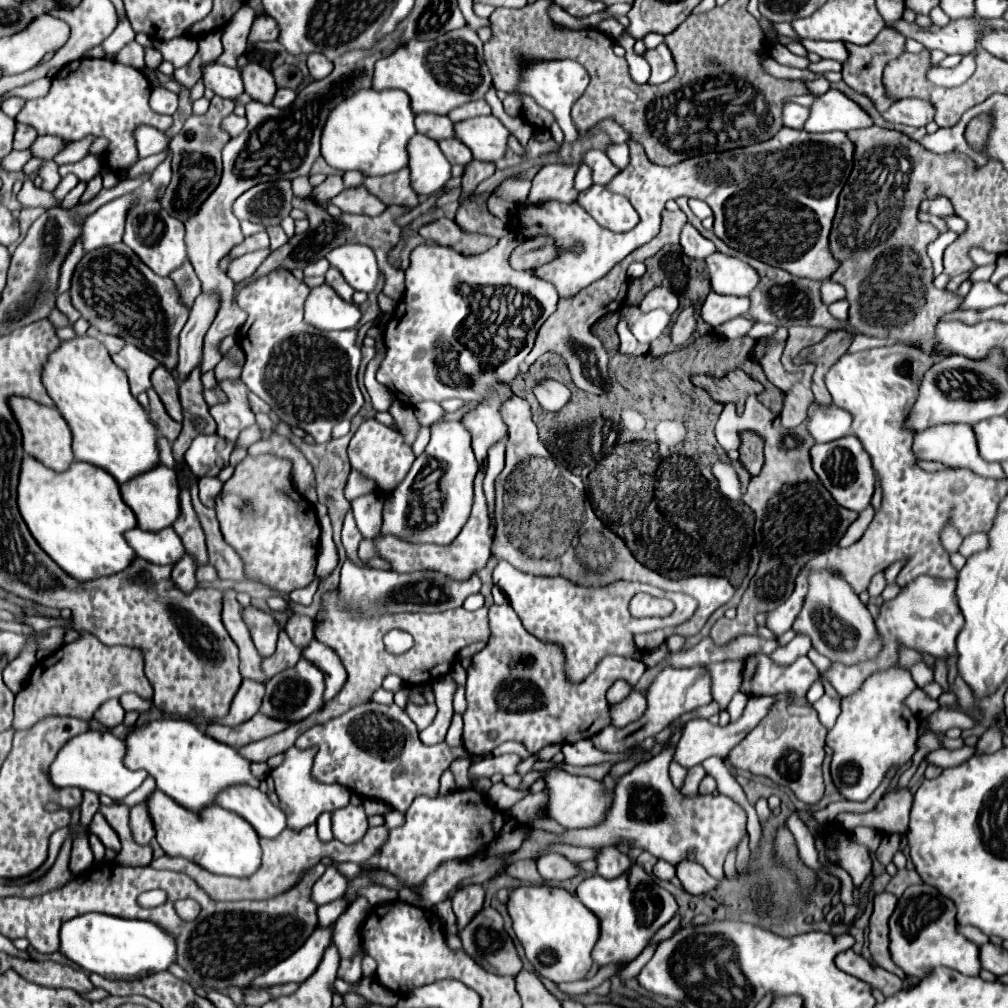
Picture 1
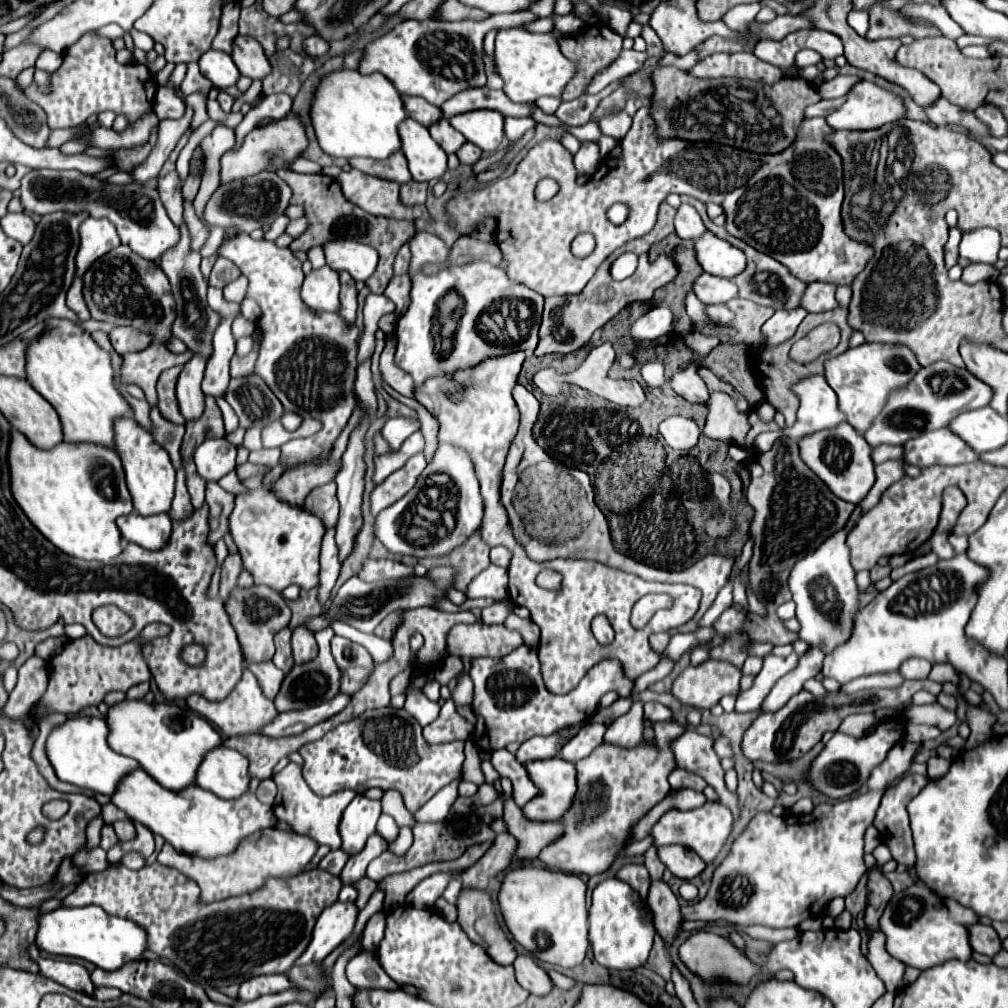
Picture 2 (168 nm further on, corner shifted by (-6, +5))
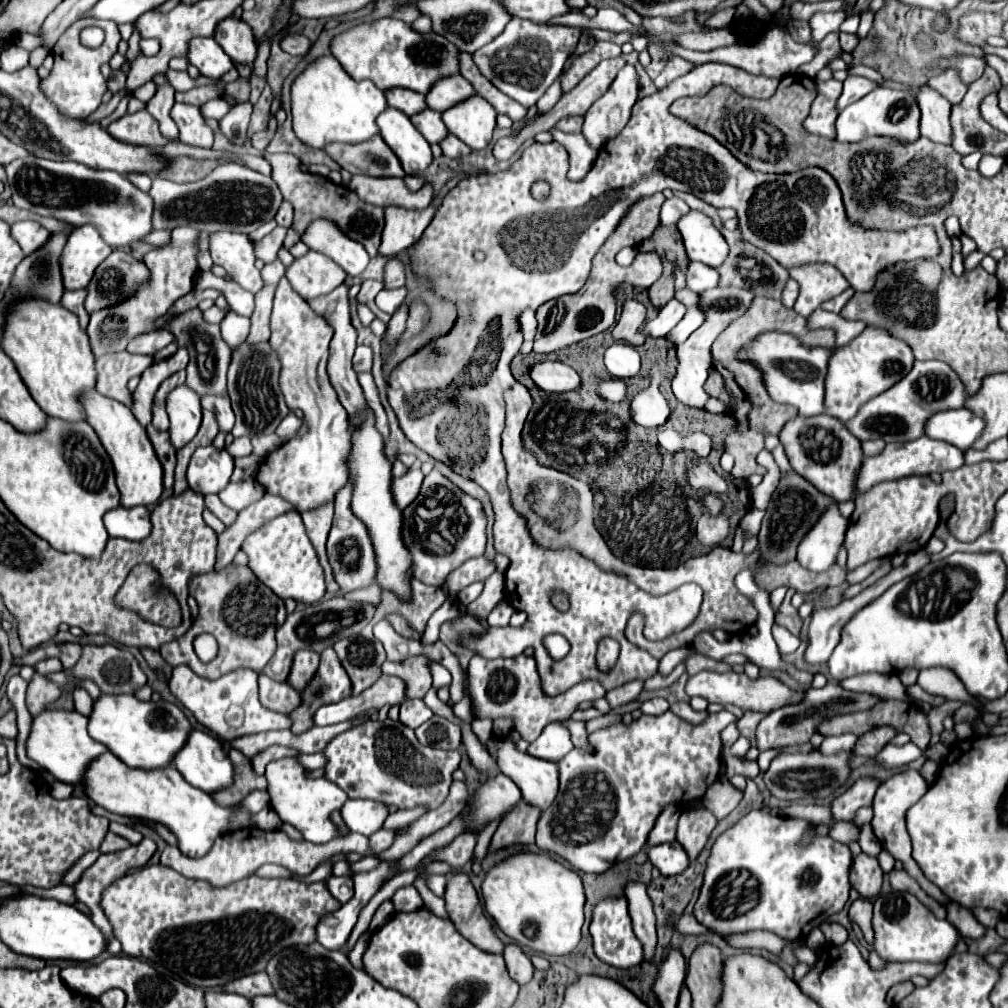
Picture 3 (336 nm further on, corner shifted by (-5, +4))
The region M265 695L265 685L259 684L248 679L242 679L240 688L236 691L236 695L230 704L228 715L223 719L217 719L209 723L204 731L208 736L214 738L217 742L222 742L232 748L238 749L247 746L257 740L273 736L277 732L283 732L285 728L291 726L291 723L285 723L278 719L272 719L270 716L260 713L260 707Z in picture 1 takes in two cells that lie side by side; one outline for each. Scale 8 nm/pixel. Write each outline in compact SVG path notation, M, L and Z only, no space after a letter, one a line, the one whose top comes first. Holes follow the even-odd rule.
M242 679L240 688L230 704L228 715L223 719L215 720L223 726L239 726L250 720L260 711L262 701L265 695L265 685L259 684L248 679Z
M258 711L254 717L239 724L239 726L223 726L223 724L214 721L209 723L204 731L217 742L238 749L257 740L267 738L267 736L273 736L277 732L283 732L289 726L291 726L291 723L272 719Z

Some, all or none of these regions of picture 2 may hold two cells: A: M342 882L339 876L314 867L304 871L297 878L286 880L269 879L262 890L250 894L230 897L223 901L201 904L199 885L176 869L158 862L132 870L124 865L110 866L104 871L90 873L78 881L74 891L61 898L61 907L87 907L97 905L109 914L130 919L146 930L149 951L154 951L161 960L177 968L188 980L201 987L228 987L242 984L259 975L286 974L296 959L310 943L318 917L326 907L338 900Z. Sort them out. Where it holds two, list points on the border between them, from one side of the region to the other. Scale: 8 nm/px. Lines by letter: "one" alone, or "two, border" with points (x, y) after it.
A: one

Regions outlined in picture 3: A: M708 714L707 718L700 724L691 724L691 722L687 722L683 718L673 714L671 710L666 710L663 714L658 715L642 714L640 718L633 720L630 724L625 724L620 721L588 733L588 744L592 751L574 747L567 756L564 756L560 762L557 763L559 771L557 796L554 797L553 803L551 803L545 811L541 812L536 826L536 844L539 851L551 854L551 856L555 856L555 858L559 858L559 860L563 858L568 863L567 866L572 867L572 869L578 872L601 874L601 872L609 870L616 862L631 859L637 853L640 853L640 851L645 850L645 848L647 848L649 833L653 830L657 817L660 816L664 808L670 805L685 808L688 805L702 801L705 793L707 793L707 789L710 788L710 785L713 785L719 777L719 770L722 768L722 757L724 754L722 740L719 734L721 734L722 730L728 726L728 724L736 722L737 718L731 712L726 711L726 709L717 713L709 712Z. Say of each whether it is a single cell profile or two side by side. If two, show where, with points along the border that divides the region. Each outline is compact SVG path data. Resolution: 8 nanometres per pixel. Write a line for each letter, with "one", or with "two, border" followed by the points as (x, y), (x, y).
A: one

